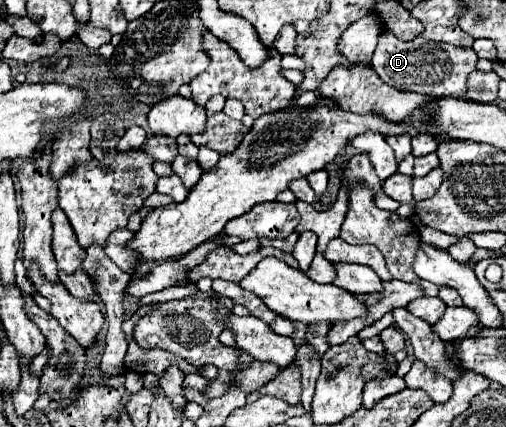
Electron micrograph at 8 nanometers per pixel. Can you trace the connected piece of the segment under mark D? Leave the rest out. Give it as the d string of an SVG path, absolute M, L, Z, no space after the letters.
M383 30L379 34L379 44L371 62L385 84L395 86L403 92L417 92L431 98L465 98L467 76L477 68L477 54L473 48L457 48L451 44L427 40L423 36L413 42L401 42L389 30Z

